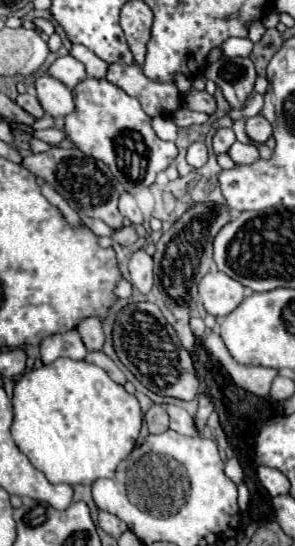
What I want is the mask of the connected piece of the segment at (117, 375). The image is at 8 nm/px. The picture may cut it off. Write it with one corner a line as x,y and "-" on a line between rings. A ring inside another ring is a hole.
89,352
85,356
85,362
91,362
91,364
101,366
117,384
125,384
125,374
115,366
115,362
107,354
103,354
103,352

